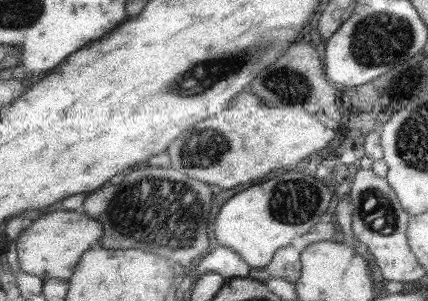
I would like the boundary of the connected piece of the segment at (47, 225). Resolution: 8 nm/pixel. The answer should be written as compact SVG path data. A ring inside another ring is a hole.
M56 210L27 223L18 237L21 271L43 278L70 281L77 265L89 250L100 244L105 228L100 221L92 219L84 210Z

